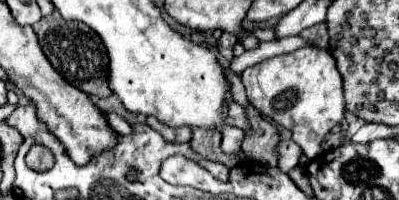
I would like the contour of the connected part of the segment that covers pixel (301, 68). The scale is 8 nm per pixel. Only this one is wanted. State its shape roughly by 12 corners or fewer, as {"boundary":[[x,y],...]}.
{"boundary":[[317,46],[241,74],[249,102],[309,160],[343,120],[333,56]]}

